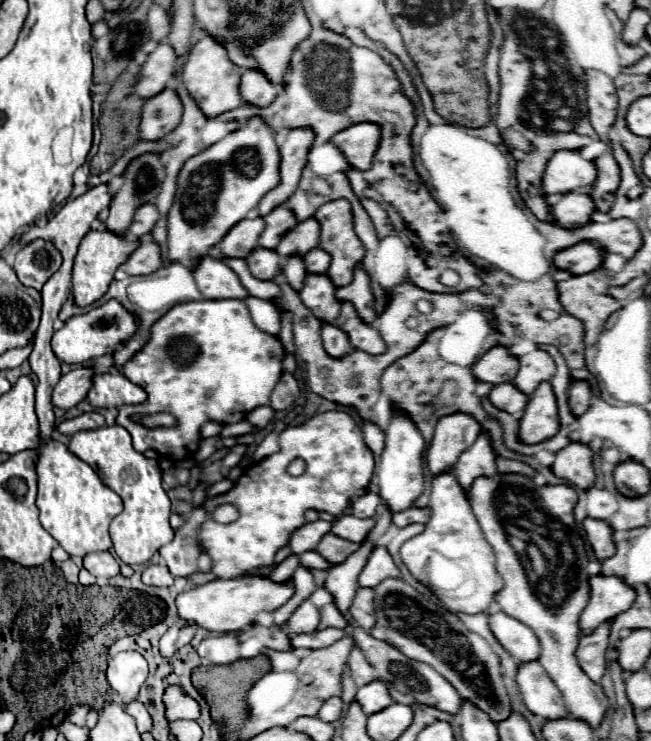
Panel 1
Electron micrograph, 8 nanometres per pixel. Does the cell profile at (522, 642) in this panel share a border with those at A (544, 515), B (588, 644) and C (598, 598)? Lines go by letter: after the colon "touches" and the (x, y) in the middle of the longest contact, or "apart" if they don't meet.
A: touches (527, 626)
B: apart
C: apart

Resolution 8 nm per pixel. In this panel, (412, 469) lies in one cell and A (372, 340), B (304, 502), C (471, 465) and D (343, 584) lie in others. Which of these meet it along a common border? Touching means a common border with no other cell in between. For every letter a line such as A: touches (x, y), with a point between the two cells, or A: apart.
A: apart
B: touches (375, 465)
C: apart
D: touches (389, 507)

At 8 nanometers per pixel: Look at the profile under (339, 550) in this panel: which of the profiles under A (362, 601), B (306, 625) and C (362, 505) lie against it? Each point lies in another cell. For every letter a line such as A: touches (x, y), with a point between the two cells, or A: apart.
A: apart
B: apart
C: apart

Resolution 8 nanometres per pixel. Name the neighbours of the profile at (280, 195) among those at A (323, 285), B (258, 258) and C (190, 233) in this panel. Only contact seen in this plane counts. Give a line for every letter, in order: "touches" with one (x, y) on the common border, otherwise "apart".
A: apart
B: apart
C: touches (279, 173)

